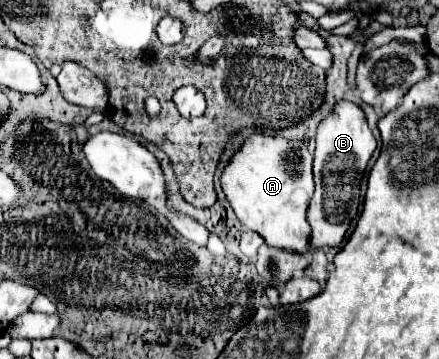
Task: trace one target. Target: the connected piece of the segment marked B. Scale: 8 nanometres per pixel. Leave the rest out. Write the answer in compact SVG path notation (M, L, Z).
M352 102L336 104L334 112L324 118L316 132L314 148L314 196L308 206L308 222L312 226L312 248L340 246L350 222L358 214L360 180L366 164L376 148L376 140L366 124L364 112Z

